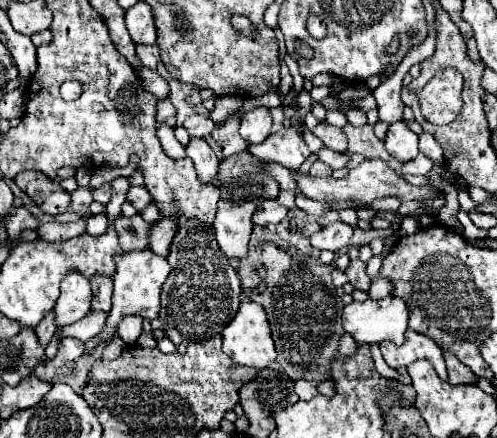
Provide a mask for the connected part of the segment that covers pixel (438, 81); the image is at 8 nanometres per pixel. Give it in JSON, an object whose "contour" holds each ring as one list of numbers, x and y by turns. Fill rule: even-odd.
{"contour":[[452,67,438,72,419,93,421,111,427,121,447,125,461,109,461,73]]}

